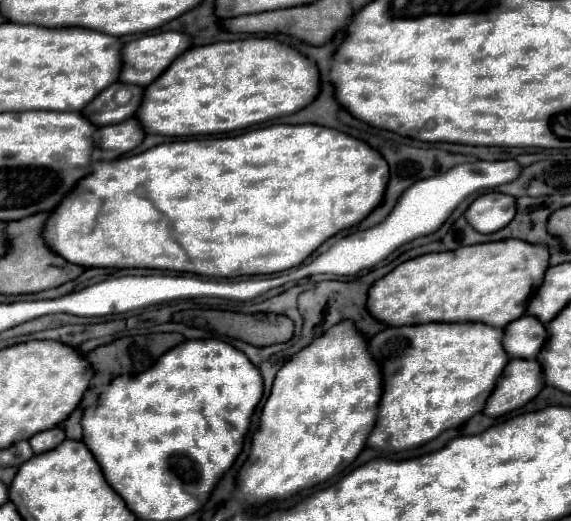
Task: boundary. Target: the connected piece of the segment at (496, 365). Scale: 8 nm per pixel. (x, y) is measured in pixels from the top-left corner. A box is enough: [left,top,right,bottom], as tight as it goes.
[367,324,507,454]

